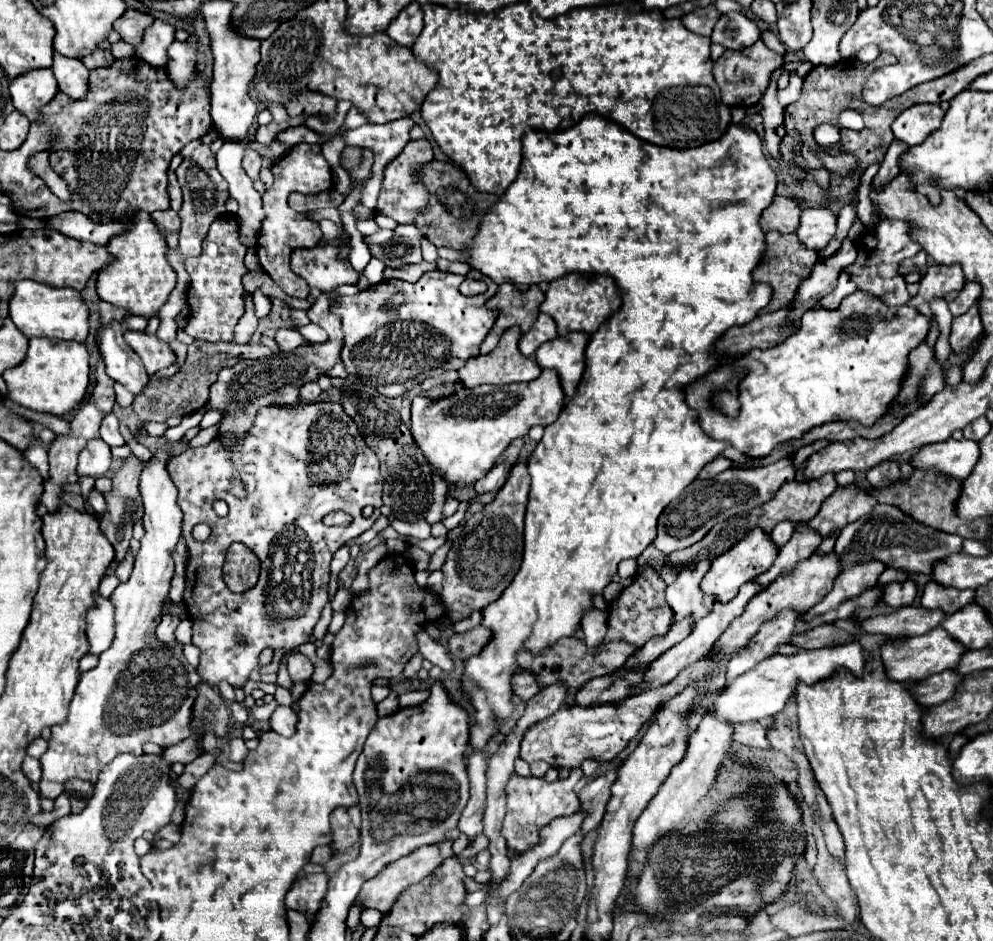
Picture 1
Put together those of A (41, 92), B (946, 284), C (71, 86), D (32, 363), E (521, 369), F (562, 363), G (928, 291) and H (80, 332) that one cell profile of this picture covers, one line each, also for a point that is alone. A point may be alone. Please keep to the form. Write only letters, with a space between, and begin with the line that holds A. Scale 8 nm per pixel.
A
B G
C
D
E
F
H

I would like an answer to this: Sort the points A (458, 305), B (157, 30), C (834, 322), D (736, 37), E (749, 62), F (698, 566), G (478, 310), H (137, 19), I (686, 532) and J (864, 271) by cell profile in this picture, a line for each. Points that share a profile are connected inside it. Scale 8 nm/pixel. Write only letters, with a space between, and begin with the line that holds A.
A G
B
C
D
E
F
H
I
J

